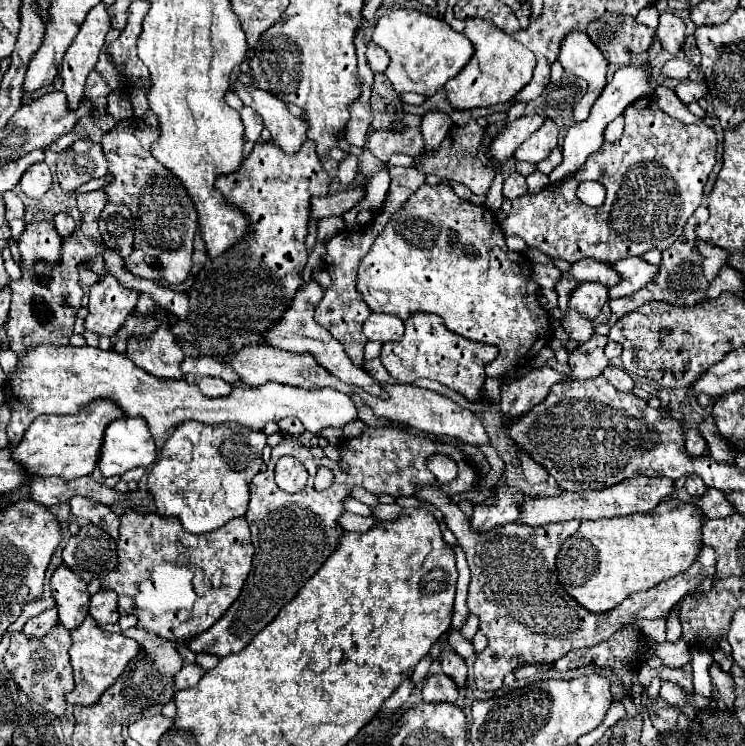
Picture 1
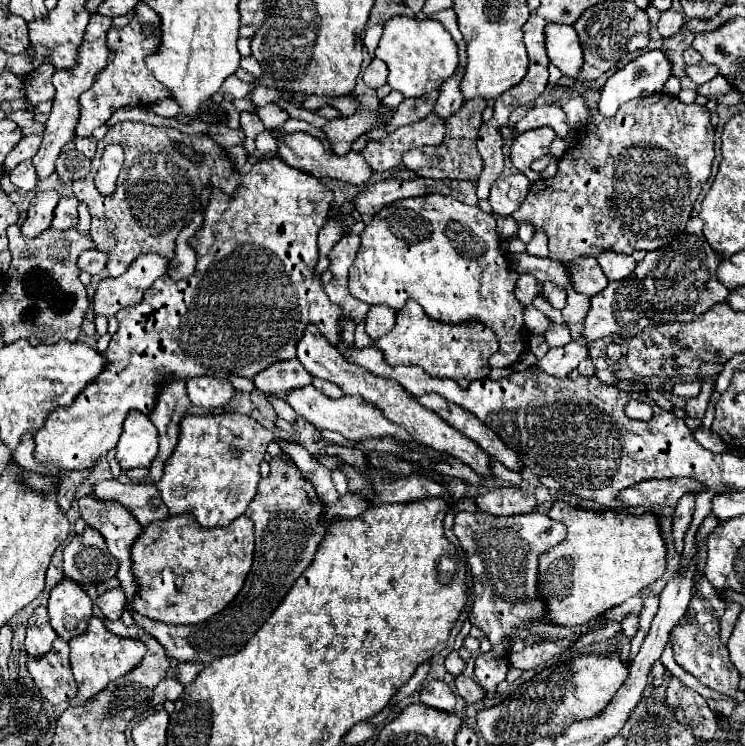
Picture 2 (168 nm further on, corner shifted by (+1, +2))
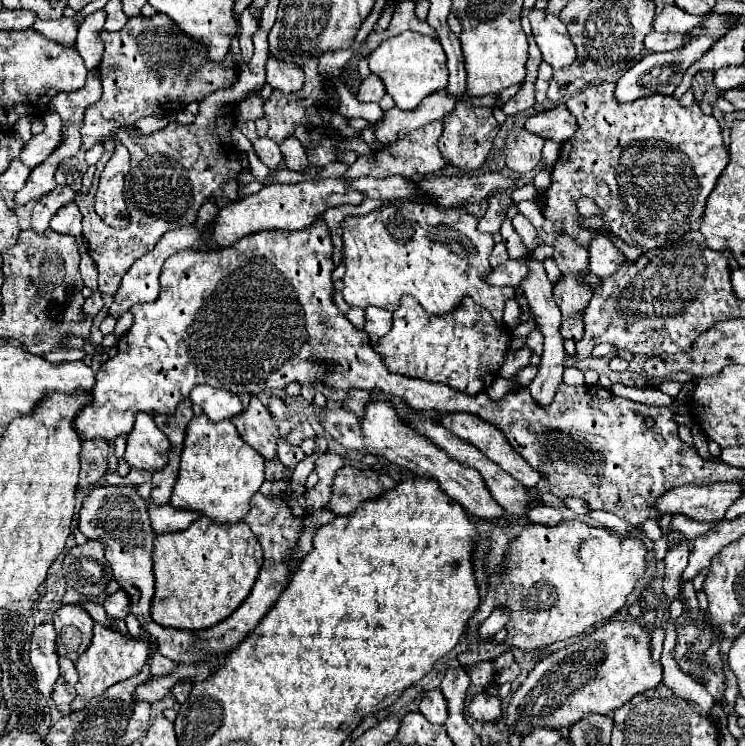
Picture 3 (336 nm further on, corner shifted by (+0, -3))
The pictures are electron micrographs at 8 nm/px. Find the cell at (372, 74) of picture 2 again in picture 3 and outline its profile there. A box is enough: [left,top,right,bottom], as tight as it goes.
[357,74,385,102]

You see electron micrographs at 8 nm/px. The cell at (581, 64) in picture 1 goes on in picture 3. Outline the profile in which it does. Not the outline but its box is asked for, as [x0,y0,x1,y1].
[529,10,575,70]

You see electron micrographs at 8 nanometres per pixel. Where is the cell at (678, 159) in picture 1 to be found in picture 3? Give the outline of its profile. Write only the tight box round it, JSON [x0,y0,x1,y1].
[543,82,729,250]

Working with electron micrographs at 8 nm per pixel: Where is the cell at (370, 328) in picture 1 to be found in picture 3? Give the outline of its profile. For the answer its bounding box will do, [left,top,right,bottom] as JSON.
[365,306,391,338]

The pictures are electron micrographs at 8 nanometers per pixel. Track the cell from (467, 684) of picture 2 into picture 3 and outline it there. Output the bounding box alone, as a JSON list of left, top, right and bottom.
[469,692,503,722]

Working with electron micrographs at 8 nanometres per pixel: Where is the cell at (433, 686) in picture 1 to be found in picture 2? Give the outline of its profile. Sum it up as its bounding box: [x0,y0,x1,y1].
[420,679,456,713]

